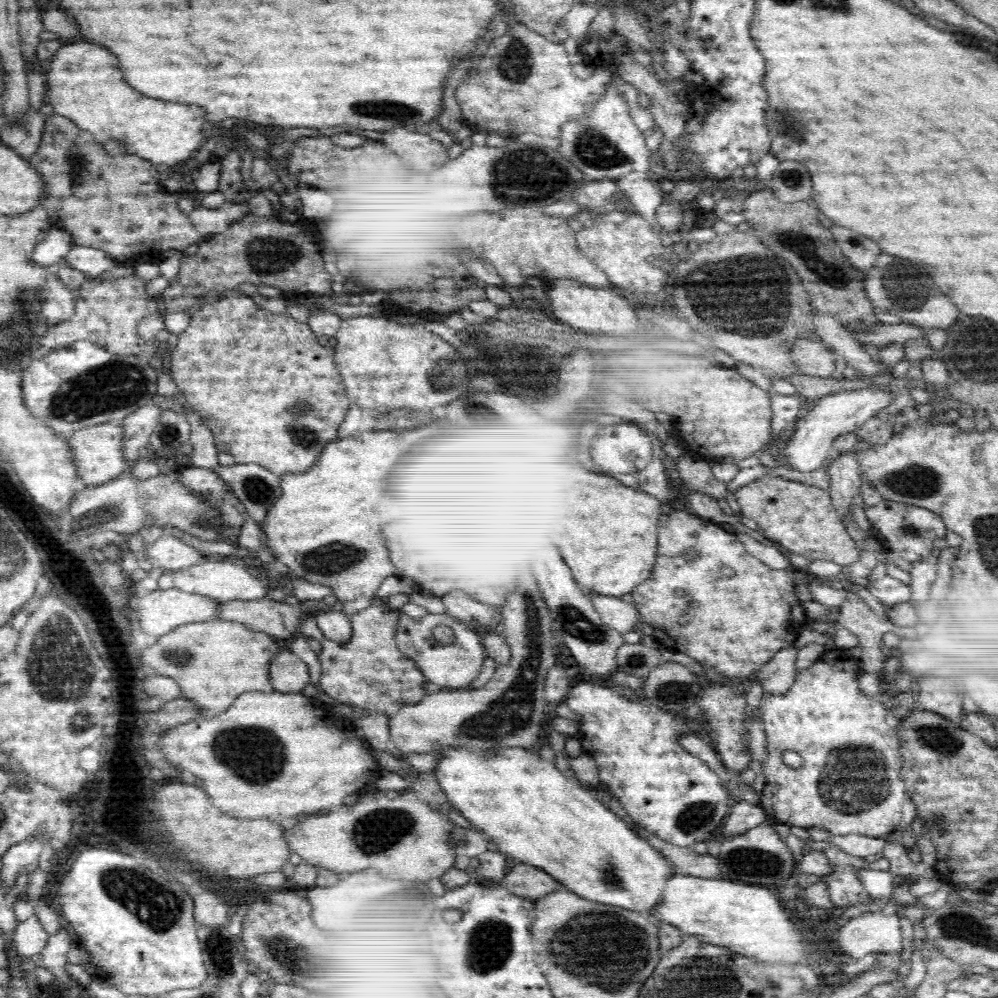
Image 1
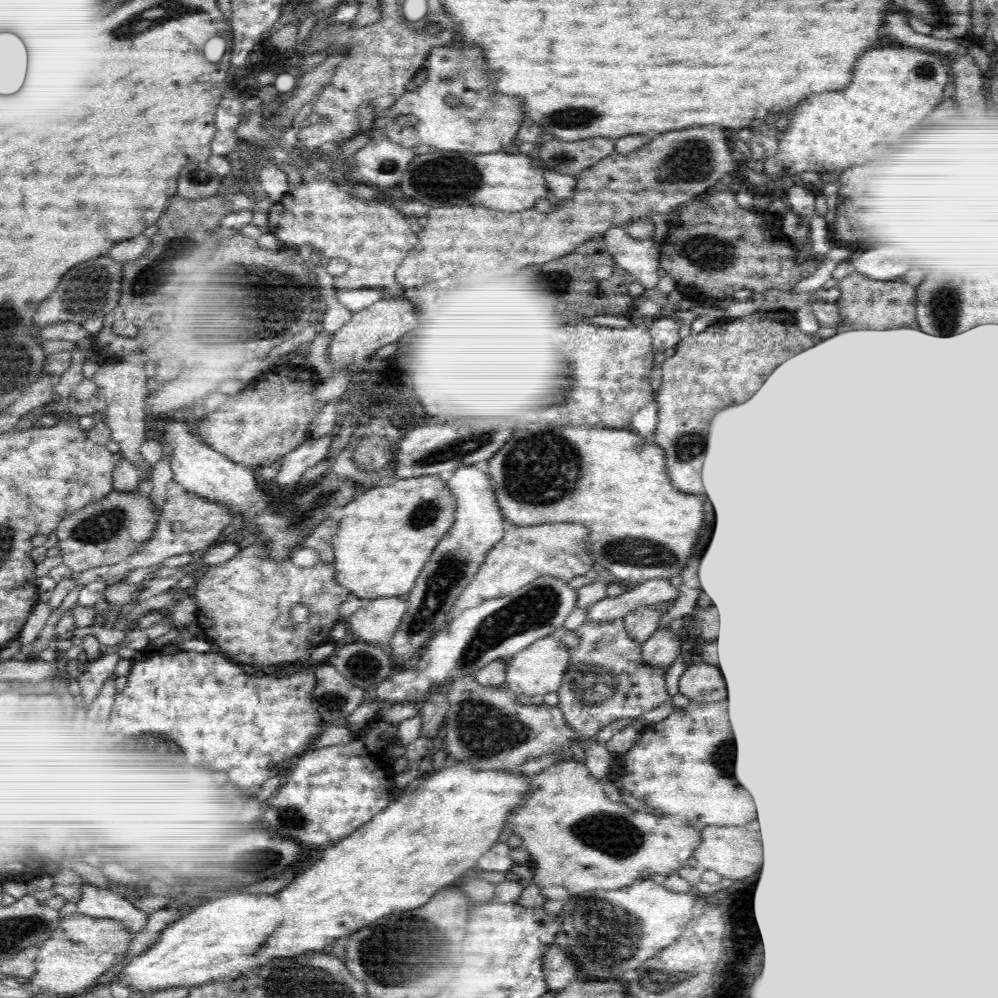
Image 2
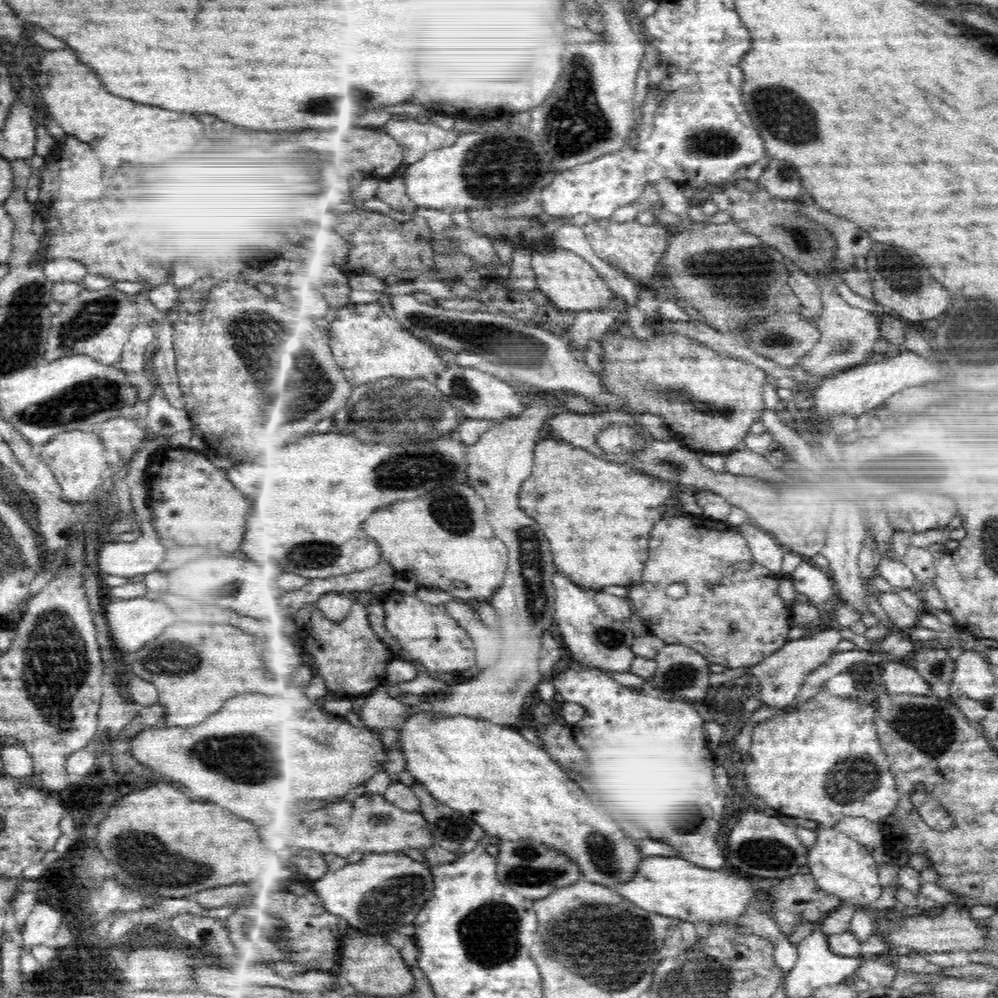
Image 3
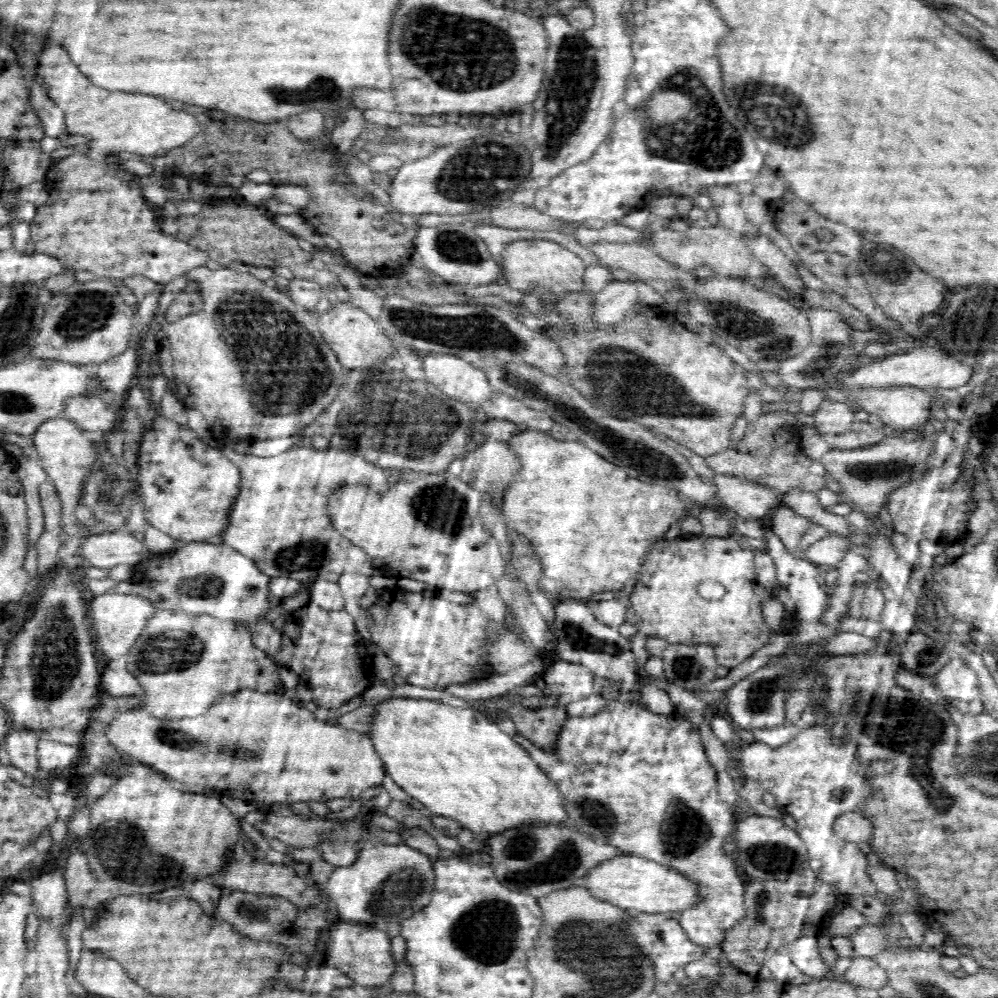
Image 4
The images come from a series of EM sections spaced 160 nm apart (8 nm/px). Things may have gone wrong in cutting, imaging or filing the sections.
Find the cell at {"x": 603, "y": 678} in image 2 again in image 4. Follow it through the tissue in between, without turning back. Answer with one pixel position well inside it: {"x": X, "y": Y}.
{"x": 323, "y": 647}

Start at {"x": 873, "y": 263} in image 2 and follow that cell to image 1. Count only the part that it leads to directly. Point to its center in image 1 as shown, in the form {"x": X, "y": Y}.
{"x": 94, "y": 262}

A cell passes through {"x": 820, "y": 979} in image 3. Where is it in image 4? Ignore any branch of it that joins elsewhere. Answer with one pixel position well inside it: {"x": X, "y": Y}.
{"x": 805, "y": 952}

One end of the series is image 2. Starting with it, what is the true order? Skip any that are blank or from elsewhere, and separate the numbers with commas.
2, 1, 3, 4

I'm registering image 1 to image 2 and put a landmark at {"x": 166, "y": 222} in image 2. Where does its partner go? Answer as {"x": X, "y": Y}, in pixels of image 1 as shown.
{"x": 831, "y": 222}

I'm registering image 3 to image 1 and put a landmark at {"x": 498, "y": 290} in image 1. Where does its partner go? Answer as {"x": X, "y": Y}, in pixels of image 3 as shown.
{"x": 499, "y": 284}

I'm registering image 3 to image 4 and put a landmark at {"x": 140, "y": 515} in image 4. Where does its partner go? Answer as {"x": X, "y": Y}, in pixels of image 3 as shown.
{"x": 139, "y": 521}

